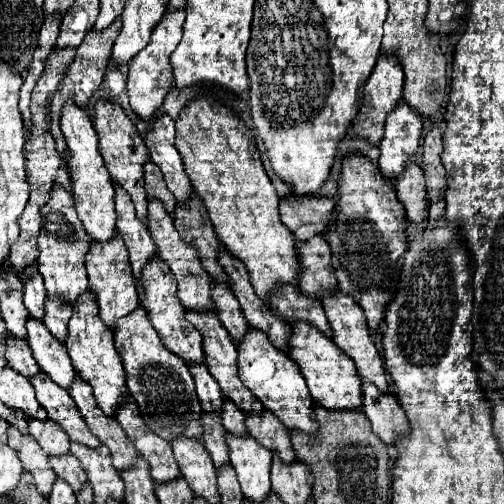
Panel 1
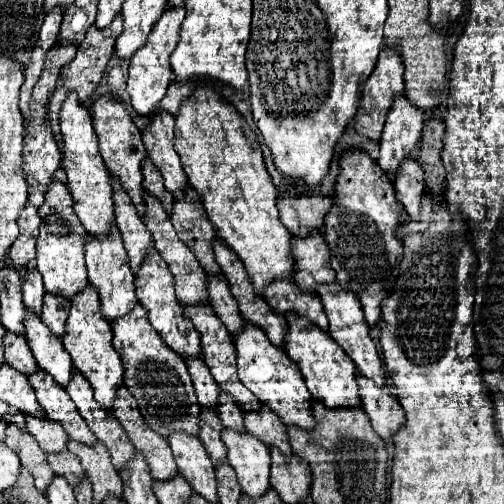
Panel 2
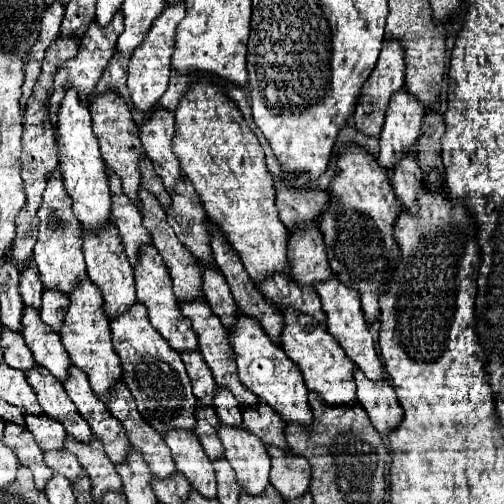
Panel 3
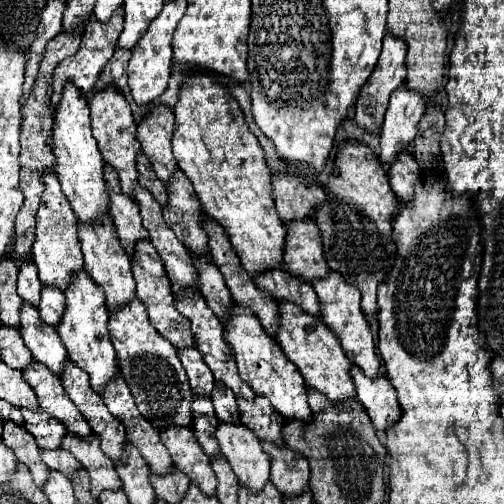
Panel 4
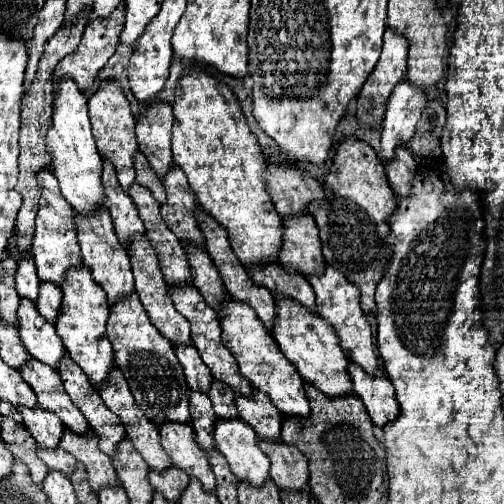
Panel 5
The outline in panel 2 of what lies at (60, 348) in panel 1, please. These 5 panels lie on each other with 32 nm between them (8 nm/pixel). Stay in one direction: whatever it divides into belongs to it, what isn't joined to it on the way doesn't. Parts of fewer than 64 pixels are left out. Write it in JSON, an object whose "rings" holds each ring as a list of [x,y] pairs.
{"rings":[[[28,312],[24,326],[26,326],[24,336],[28,340],[28,346],[38,366],[46,370],[60,386],[68,386],[68,382],[72,380],[74,368],[70,362],[70,354],[62,346],[62,340],[54,336],[50,328],[46,328],[46,324],[32,312]]]}

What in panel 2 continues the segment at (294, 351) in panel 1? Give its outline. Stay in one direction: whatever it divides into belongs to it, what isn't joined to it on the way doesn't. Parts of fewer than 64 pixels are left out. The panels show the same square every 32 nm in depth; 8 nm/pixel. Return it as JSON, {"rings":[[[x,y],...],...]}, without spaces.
{"rings":[[[288,314],[288,334],[286,334],[286,354],[298,364],[306,386],[318,402],[326,408],[358,408],[360,394],[358,394],[358,376],[354,362],[342,352],[342,348],[330,338],[330,334],[322,332],[316,324],[306,318],[298,318]]]}

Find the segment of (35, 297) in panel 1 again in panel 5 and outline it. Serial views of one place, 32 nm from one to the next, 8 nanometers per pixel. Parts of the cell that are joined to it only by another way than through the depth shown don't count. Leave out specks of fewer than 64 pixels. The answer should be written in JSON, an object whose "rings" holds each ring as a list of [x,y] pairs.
{"rings":[[[24,256],[18,262],[18,270],[16,270],[16,290],[22,298],[28,298],[28,300],[36,302],[38,288],[40,288],[40,280],[36,276],[34,260],[30,256]]]}

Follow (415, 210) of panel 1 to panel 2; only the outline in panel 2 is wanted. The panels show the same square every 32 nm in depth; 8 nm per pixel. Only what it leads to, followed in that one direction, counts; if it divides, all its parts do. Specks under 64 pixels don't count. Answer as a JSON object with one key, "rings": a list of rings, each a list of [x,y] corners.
{"rings":[[[408,158],[402,162],[402,170],[394,178],[394,188],[396,198],[404,204],[410,220],[420,220],[420,208],[422,198],[426,194],[426,186],[424,186],[424,170],[416,160]]]}

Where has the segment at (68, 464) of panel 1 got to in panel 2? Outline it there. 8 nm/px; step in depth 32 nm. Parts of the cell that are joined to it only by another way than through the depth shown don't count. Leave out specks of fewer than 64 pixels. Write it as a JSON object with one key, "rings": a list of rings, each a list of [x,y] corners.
{"rings":[[[72,452],[48,454],[48,464],[52,466],[52,470],[54,470],[58,476],[66,478],[72,488],[76,488],[76,486],[86,478],[80,460],[76,460],[76,456],[74,456]]]}

